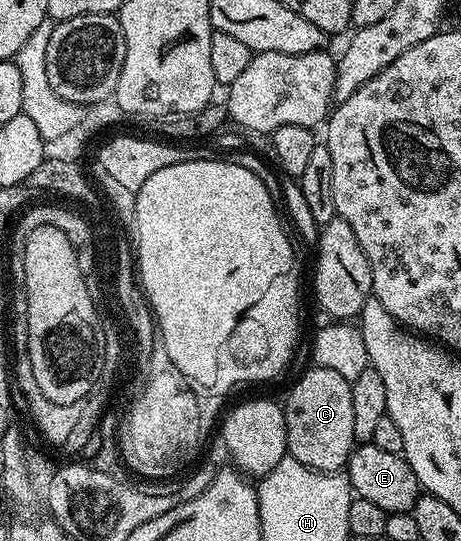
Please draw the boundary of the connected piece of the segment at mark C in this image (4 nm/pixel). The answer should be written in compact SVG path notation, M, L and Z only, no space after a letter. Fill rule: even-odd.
M311 364L298 377L298 382L290 389L290 394L284 400L286 411L286 430L288 431L288 443L286 451L289 456L298 460L304 467L315 469L317 473L333 473L347 468L350 454L356 448L354 439L354 424L352 423L352 387L351 381L344 379L338 369L332 367L320 367Z

